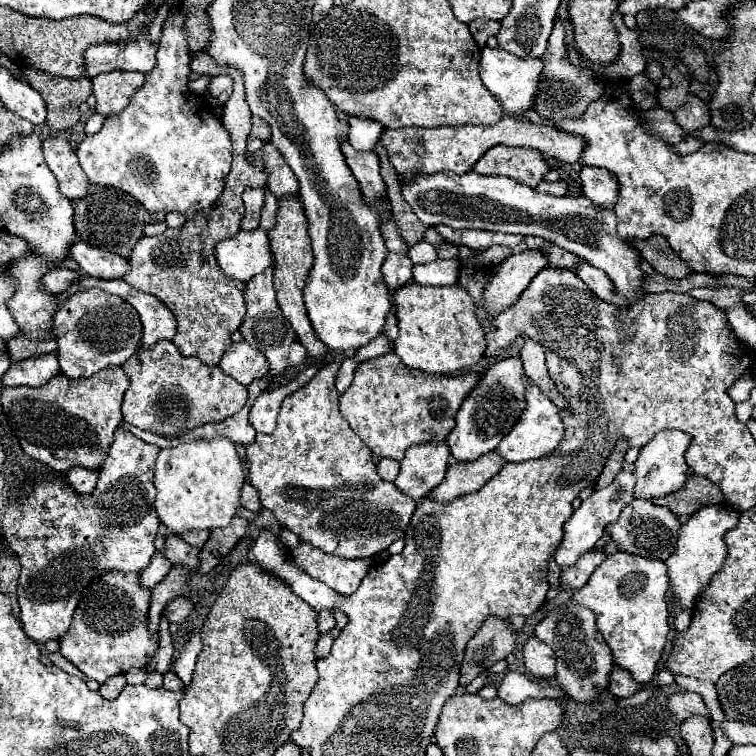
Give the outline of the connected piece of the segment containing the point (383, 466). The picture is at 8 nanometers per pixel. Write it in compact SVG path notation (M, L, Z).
M382 458L378 462L378 474L386 480L386 482L394 482L394 478L398 476L398 470L400 470L400 462L392 462L390 458Z

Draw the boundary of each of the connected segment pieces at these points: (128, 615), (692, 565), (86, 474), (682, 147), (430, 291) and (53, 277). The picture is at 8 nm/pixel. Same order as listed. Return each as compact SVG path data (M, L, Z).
M108 572L96 578L80 598L72 628L60 640L60 654L98 684L130 668L146 668L158 650L158 640L148 632L148 606L150 590L140 588L140 576Z
M718 504L718 506L704 506L704 508L700 508L700 512L692 514L688 518L688 522L682 524L676 550L666 560L668 580L670 580L670 586L672 586L672 598L674 598L676 606L692 610L696 600L708 588L710 578L722 568L724 558L726 558L724 534L738 524L738 516L740 516L738 510L734 510L732 506Z
M74 466L70 468L70 472L66 474L70 486L80 492L80 494L88 494L92 492L92 488L96 486L96 480L98 480L98 472L96 470L88 470L88 468L82 468L82 466Z
M688 136L688 138L684 138L680 144L676 144L674 148L676 148L676 152L680 152L680 154L692 154L692 152L700 150L702 144L704 144L704 140L698 140L696 136Z
M410 280L392 294L392 306L396 308L396 318L400 328L394 352L408 368L422 370L428 374L452 374L456 370L476 364L482 358L486 350L486 338L484 338L484 328L476 318L476 302L458 282L452 286L422 286Z
M52 268L52 272L48 270L44 276L42 276L42 288L50 294L60 294L64 292L72 282L80 280L80 274L78 272L72 272L72 270L66 270L66 268Z

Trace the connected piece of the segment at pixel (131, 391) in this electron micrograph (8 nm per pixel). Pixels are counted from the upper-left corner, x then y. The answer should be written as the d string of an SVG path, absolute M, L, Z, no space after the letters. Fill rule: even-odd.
M162 340L156 348L140 348L136 354L132 354L124 366L124 374L130 378L130 388L126 390L122 402L122 414L124 422L144 428L148 432L160 434L160 436L180 436L186 430L192 430L206 422L218 422L226 416L234 416L248 396L246 388L232 380L228 374L220 370L220 366L206 366L200 358L186 358L180 354L180 350L170 342Z

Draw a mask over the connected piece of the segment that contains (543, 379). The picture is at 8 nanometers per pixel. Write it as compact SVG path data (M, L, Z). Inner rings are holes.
M526 340L524 342L524 348L520 352L520 360L524 364L524 372L528 376L532 376L532 380L536 380L550 396L550 400L560 408L560 410L570 410L570 404L566 402L566 398L556 390L554 382L550 380L548 376L548 370L546 370L546 364L544 364L544 350L540 344L532 342L532 340Z

